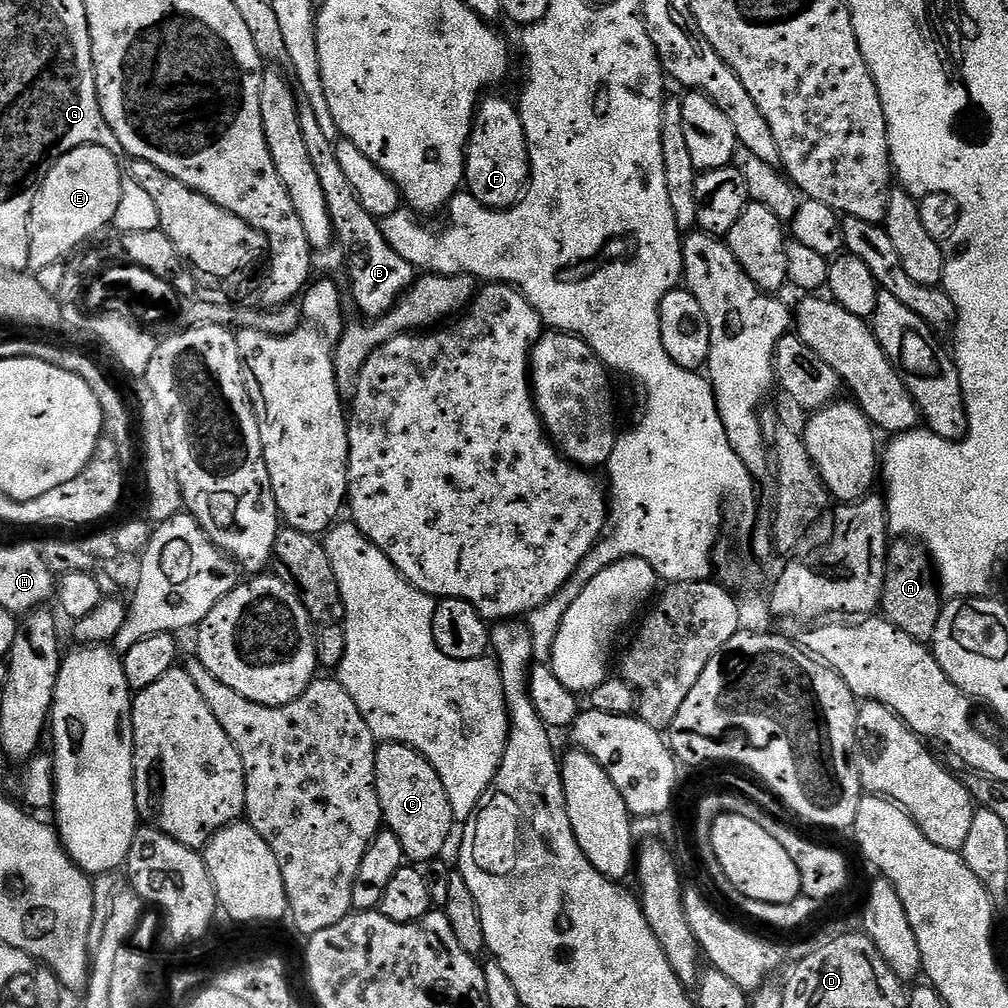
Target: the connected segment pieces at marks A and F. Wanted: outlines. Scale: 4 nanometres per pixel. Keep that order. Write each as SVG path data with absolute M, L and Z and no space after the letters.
M896 538L889 543L884 563L884 592L880 595L880 608L883 619L891 622L898 630L910 634L910 638L921 642L931 641L940 621L942 593L932 558L919 540Z
M488 94L481 99L472 120L468 149L464 152L464 184L467 192L484 208L513 208L532 175L528 139L519 107L504 96Z

